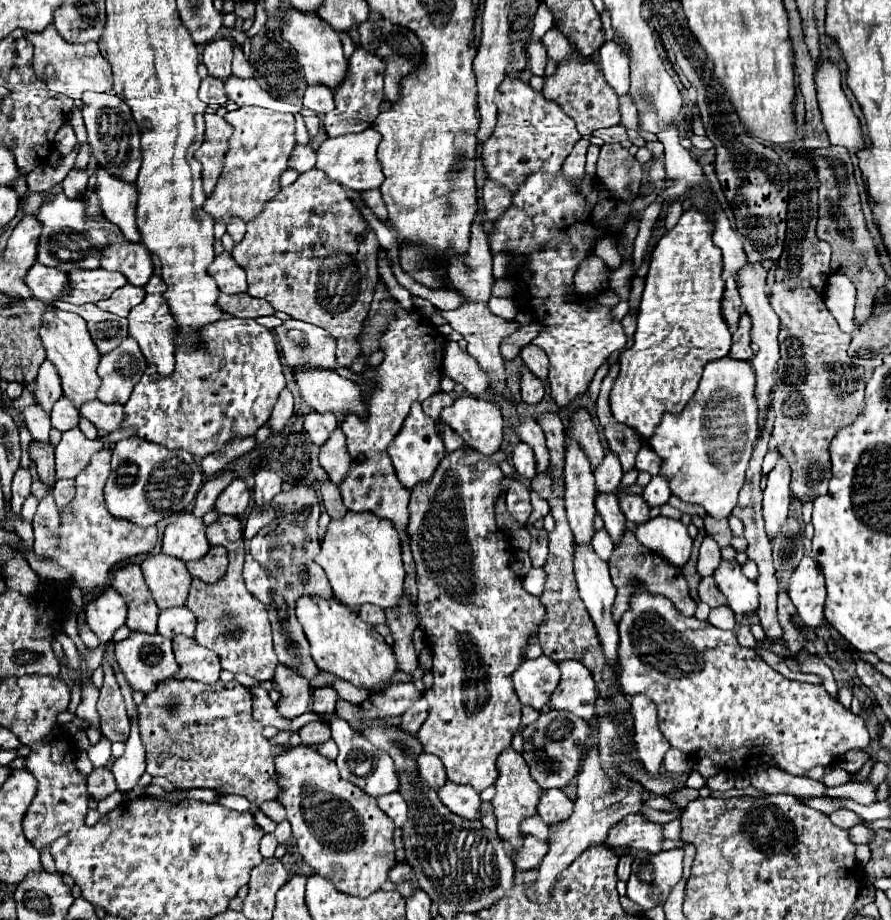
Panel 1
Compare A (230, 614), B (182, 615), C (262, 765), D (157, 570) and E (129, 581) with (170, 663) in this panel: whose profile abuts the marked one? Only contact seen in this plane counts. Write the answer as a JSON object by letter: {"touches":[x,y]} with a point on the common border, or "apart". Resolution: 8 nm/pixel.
{"A":"apart","B":{"touches":[163,636]},"C":{"touches":[158,685]},"D":"apart","E":{"touches":[144,632]}}

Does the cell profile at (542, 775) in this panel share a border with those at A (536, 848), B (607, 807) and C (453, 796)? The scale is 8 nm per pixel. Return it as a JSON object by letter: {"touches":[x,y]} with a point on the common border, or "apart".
{"A":"apart","B":{"touches":[583,759]},"C":"apart"}

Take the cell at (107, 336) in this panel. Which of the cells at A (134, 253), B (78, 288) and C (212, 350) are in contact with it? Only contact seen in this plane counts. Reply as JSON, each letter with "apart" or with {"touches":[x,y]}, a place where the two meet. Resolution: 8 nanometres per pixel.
{"A":"apart","B":{"touches":[77,303]},"C":"apart"}

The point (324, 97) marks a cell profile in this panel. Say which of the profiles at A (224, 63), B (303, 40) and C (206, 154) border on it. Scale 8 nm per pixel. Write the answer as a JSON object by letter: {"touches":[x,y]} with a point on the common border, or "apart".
{"A":"apart","B":{"touches":[321,84]},"C":"apart"}

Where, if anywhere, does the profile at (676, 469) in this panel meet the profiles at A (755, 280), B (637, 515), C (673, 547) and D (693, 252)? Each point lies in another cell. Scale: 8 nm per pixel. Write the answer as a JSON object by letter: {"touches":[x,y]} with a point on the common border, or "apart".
{"A":{"touches":[754,393]},"B":"apart","C":"apart","D":{"touches":[688,400]}}

